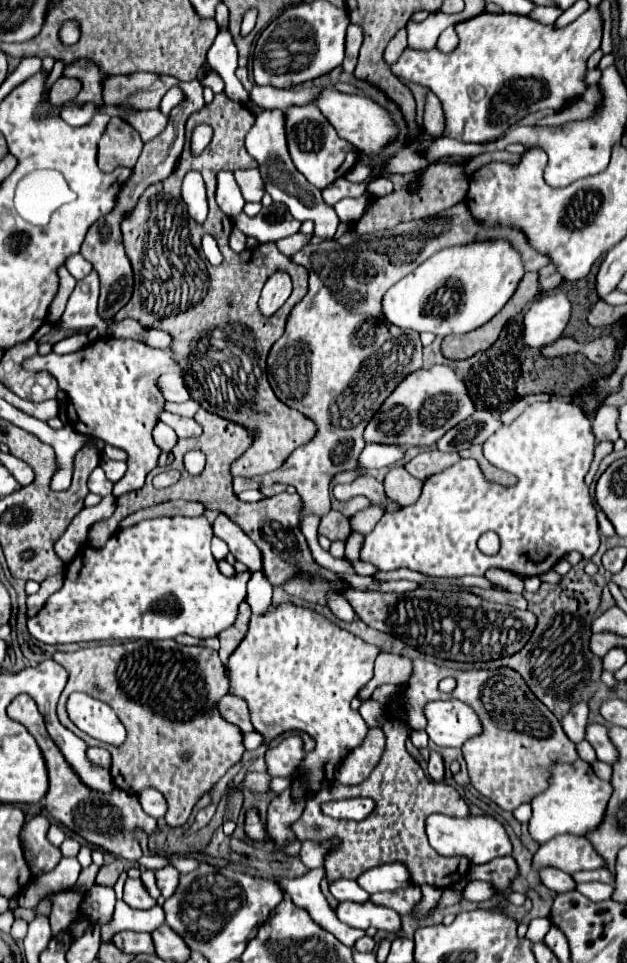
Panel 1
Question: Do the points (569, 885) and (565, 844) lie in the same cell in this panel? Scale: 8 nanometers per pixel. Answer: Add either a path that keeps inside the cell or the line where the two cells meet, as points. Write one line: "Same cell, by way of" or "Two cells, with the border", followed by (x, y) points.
Two cells, with the border (539, 874), (539, 872), (544, 868), (553, 867), (557, 870), (563, 871), (565, 874), (574, 877)

